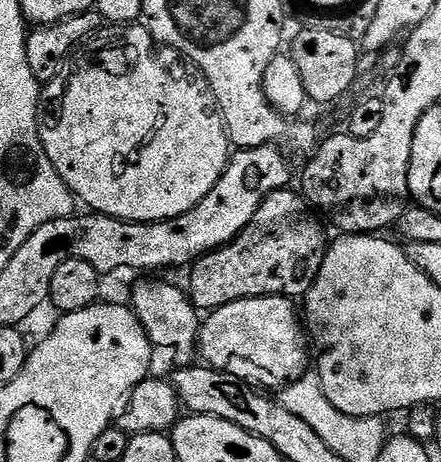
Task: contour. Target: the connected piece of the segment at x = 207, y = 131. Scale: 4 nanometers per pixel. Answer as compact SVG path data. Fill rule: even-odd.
M108 24L97 30L91 38L81 42L68 55L68 61L60 69L58 76L54 76L54 80L41 89L36 123L41 134L42 148L46 148L46 156L50 156L50 164L54 164L58 176L62 176L64 183L72 189L73 195L83 205L85 202L89 211L109 214L111 218L120 218L123 222L161 222L190 212L210 193L214 184L218 184L230 161L230 143L224 127L224 117L216 108L216 97L206 76L178 51L171 48L158 49L147 25L144 24Z

